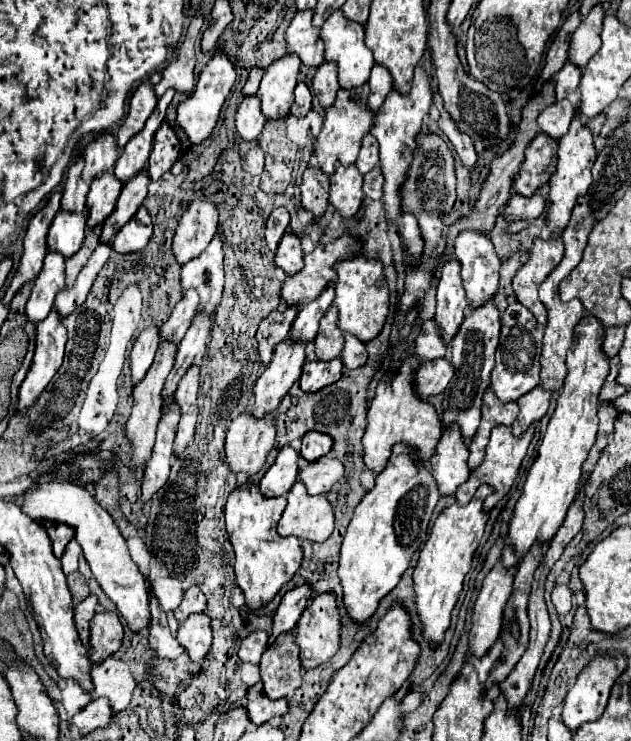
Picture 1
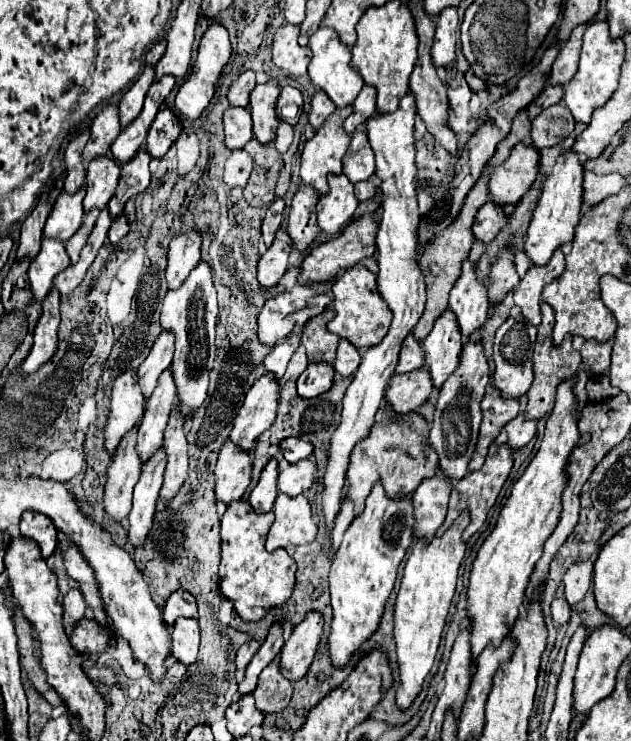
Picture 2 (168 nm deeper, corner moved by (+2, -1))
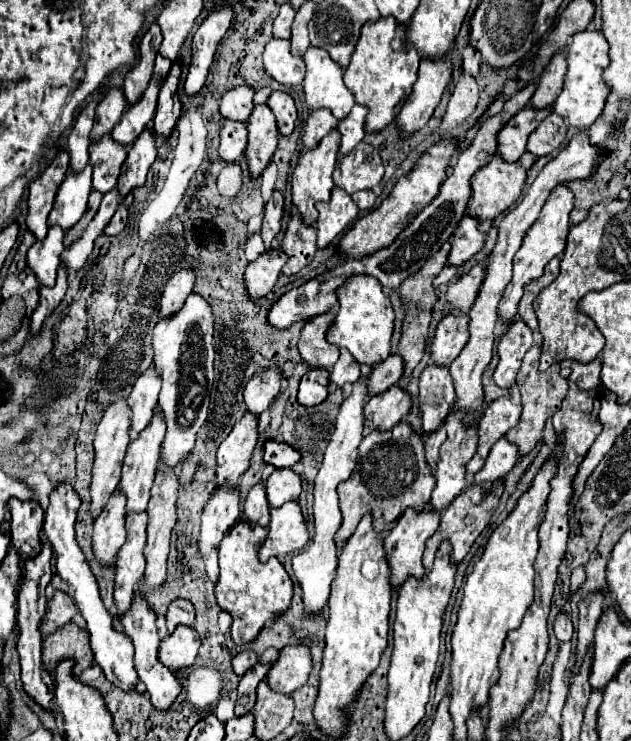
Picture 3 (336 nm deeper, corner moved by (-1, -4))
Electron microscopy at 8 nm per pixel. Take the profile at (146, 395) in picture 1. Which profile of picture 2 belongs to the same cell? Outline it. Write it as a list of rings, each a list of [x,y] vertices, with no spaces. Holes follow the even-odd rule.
[[[132,429],[116,449],[104,485],[104,513],[122,523],[132,507],[132,489],[138,483],[142,463],[136,455],[136,429]]]

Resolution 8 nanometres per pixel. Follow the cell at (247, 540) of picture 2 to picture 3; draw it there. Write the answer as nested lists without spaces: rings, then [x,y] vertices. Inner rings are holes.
[[[259,482],[251,488],[251,492],[243,504],[243,510],[245,510],[245,518],[249,522],[247,520],[237,522],[231,530],[225,532],[225,536],[219,544],[221,572],[219,572],[219,580],[215,584],[217,604],[233,616],[231,636],[237,644],[255,640],[259,630],[267,622],[281,616],[289,608],[291,598],[293,598],[293,582],[291,582],[289,574],[285,572],[283,564],[277,558],[270,558],[265,563],[259,562],[259,558],[257,558],[257,552],[259,552],[263,540],[267,538],[267,532],[269,532],[267,524],[271,518],[263,482]],[[251,522],[255,522],[255,524],[251,524]]]

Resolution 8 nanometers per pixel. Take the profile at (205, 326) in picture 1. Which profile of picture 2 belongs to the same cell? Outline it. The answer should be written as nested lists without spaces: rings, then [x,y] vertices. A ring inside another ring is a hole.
[[[164,371],[158,379],[154,393],[144,405],[144,419],[138,427],[136,453],[142,463],[148,461],[148,457],[152,457],[160,449],[174,401],[176,401],[176,387],[172,381],[172,373]]]

